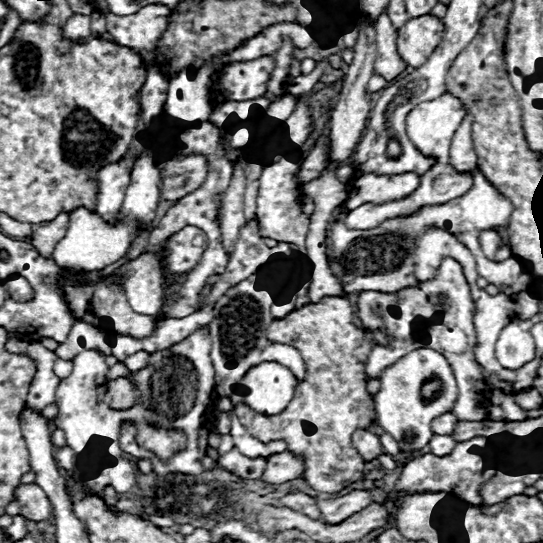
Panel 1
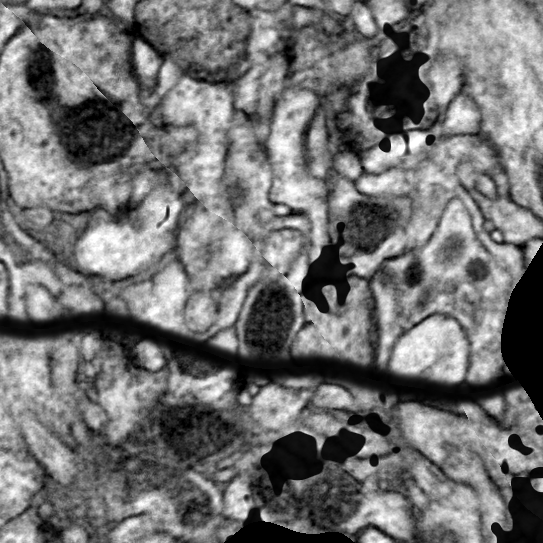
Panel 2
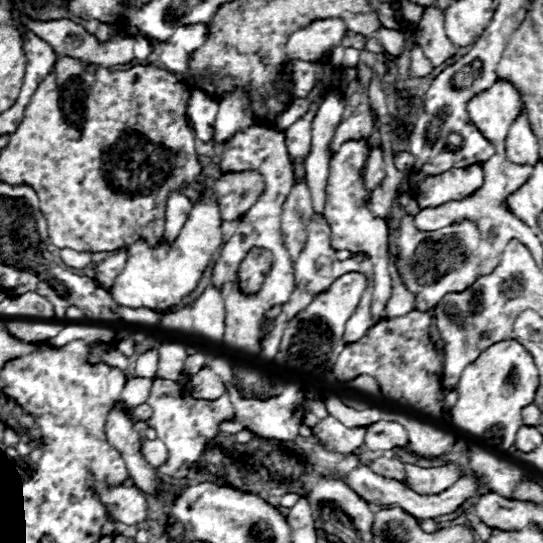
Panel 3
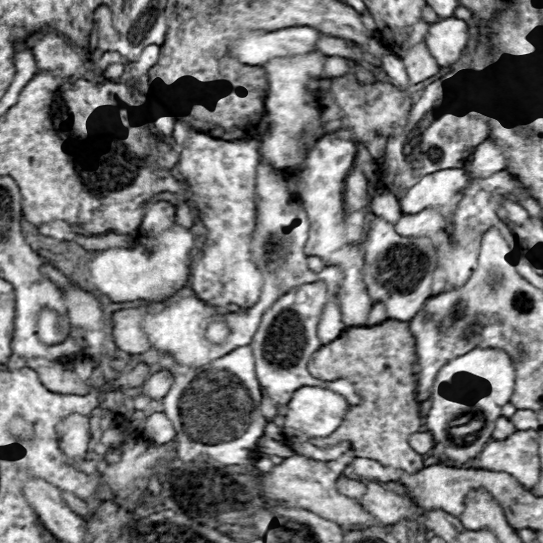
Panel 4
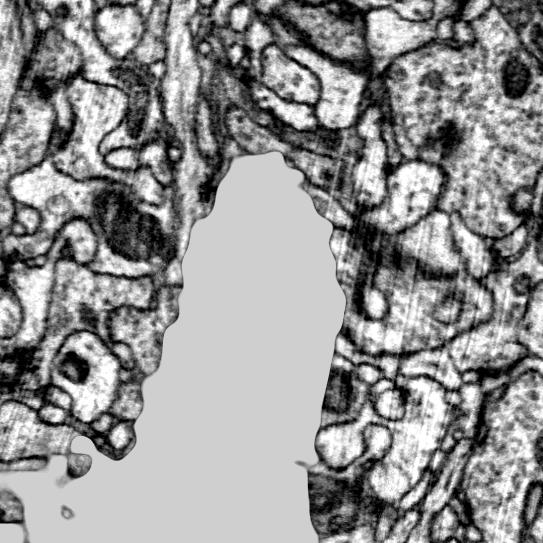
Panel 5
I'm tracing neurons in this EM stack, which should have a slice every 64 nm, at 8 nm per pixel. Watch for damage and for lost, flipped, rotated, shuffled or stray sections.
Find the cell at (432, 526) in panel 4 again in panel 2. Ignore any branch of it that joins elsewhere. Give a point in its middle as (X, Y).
(431, 480)

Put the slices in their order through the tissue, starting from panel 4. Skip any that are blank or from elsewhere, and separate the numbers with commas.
4, 2, 3, 1, 5

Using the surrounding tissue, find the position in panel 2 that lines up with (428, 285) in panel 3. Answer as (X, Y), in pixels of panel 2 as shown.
(366, 250)

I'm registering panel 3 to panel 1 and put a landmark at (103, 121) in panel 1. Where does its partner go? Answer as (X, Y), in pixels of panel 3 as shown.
(154, 142)

